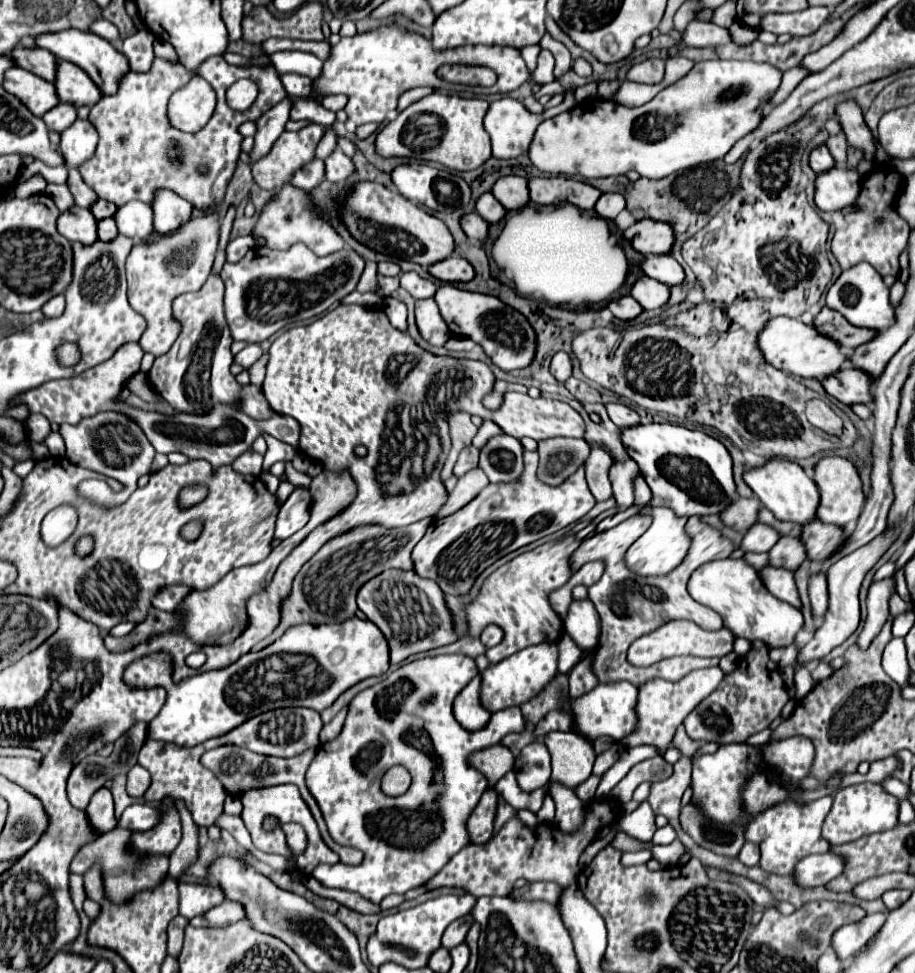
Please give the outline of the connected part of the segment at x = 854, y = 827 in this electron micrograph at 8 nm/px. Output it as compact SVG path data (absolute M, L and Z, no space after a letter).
M860 783L844 787L834 795L834 805L822 825L822 837L830 841L832 847L836 847L878 831L888 831L894 825L898 825L898 799L884 791L882 785Z

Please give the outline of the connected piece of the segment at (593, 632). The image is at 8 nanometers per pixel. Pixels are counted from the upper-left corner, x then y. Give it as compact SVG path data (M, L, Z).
M574 599L564 619L564 627L580 649L596 647L600 635L600 619L598 611L594 611L594 603L590 603L590 599Z

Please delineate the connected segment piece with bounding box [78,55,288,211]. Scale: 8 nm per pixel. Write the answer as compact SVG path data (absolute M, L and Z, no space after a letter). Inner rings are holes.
M210 57L198 67L198 75L204 77L218 95L218 105L208 121L208 127L202 127L196 133L184 133L174 129L168 121L168 101L174 91L184 87L192 73L188 73L180 63L172 65L164 59L154 59L154 67L146 73L130 71L126 79L122 79L116 95L100 99L90 111L90 123L96 127L100 135L98 149L94 159L86 161L78 167L82 179L94 187L100 199L106 199L118 207L128 201L154 201L154 191L158 187L166 187L190 201L196 209L214 211L226 195L226 187L234 175L240 151L242 151L242 135L238 127L244 121L262 117L274 103L280 103L288 97L280 73L270 63L266 67L250 65L236 67L224 61L224 57ZM240 77L248 77L258 85L258 97L246 111L236 111L226 103L226 89L236 83ZM200 167L206 167L208 173L200 173Z

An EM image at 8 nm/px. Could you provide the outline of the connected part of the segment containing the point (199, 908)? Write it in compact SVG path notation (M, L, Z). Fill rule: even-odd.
M180 883L180 915L192 919L196 915L204 915L210 907L224 903L226 895L218 885L202 885L202 883Z

